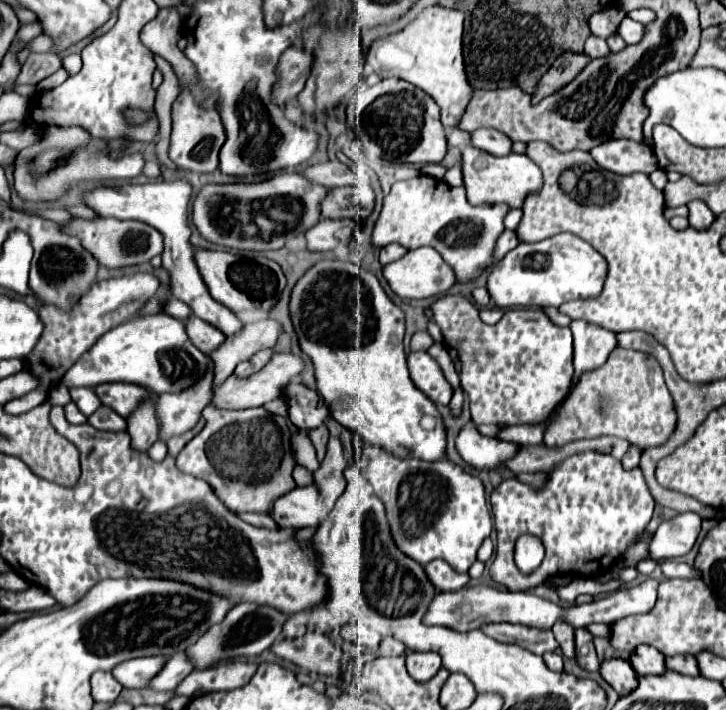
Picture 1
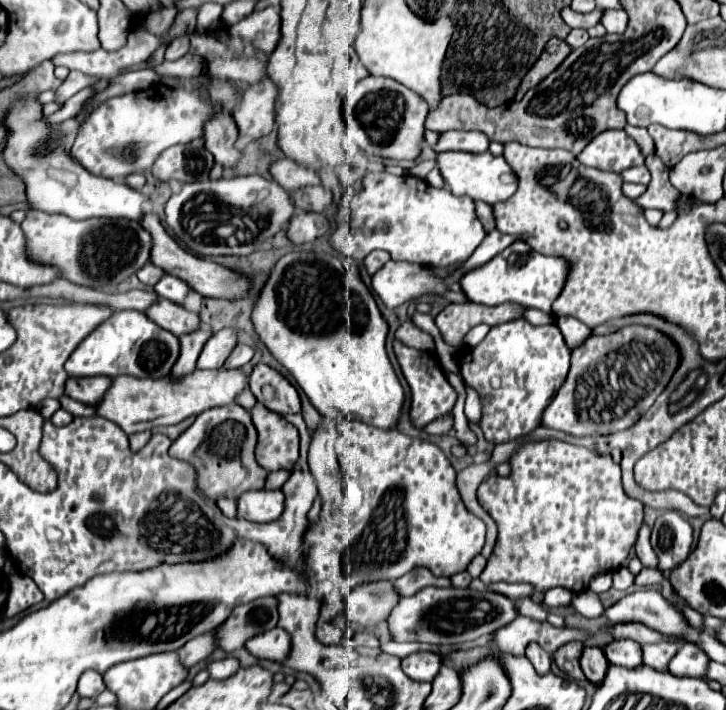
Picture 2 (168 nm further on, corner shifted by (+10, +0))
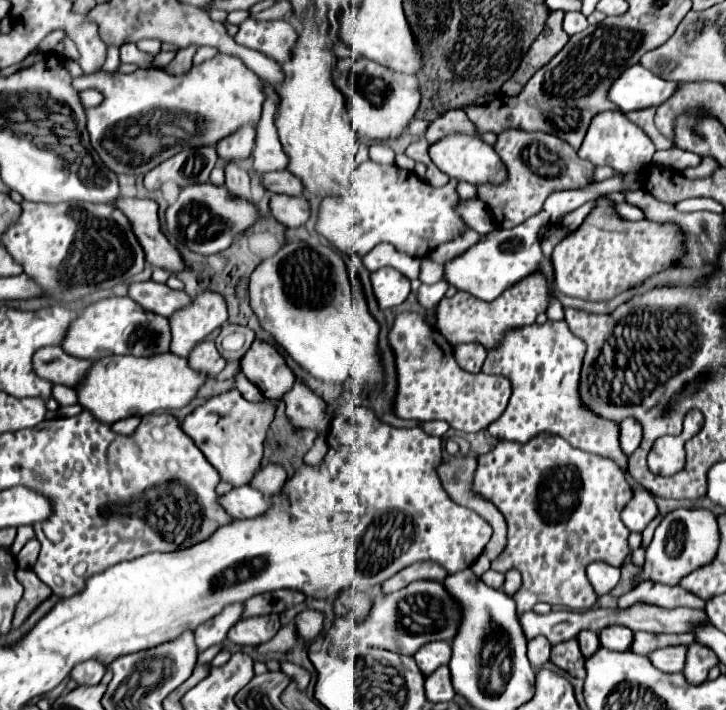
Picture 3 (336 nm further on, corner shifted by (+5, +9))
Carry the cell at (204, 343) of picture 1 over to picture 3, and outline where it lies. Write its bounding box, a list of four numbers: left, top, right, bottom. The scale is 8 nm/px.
[129,280,193,318]

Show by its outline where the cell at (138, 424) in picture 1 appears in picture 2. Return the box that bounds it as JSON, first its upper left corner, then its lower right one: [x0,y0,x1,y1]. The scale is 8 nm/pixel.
[96,369,248,435]

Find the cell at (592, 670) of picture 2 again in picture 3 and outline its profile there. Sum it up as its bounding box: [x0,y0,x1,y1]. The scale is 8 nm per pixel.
[577,632,601,658]

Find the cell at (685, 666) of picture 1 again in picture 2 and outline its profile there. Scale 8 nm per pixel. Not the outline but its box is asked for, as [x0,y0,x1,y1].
[642,641,678,671]

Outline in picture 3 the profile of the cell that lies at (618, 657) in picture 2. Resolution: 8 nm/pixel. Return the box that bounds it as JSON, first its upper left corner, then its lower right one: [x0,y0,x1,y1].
[599,626,633,652]

